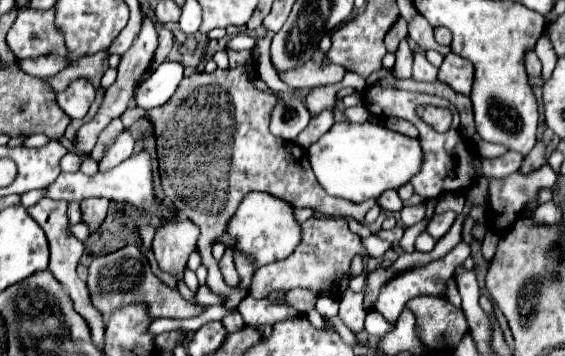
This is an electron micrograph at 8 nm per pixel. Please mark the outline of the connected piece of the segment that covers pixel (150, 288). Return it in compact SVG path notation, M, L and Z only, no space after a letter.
M125 246L117 252L97 256L89 264L89 276L87 276L87 288L91 296L91 304L103 314L111 316L115 308L123 308L129 304L145 304L151 318L191 318L203 312L201 306L189 304L177 290L167 288L149 268L147 258L141 254L137 246Z

